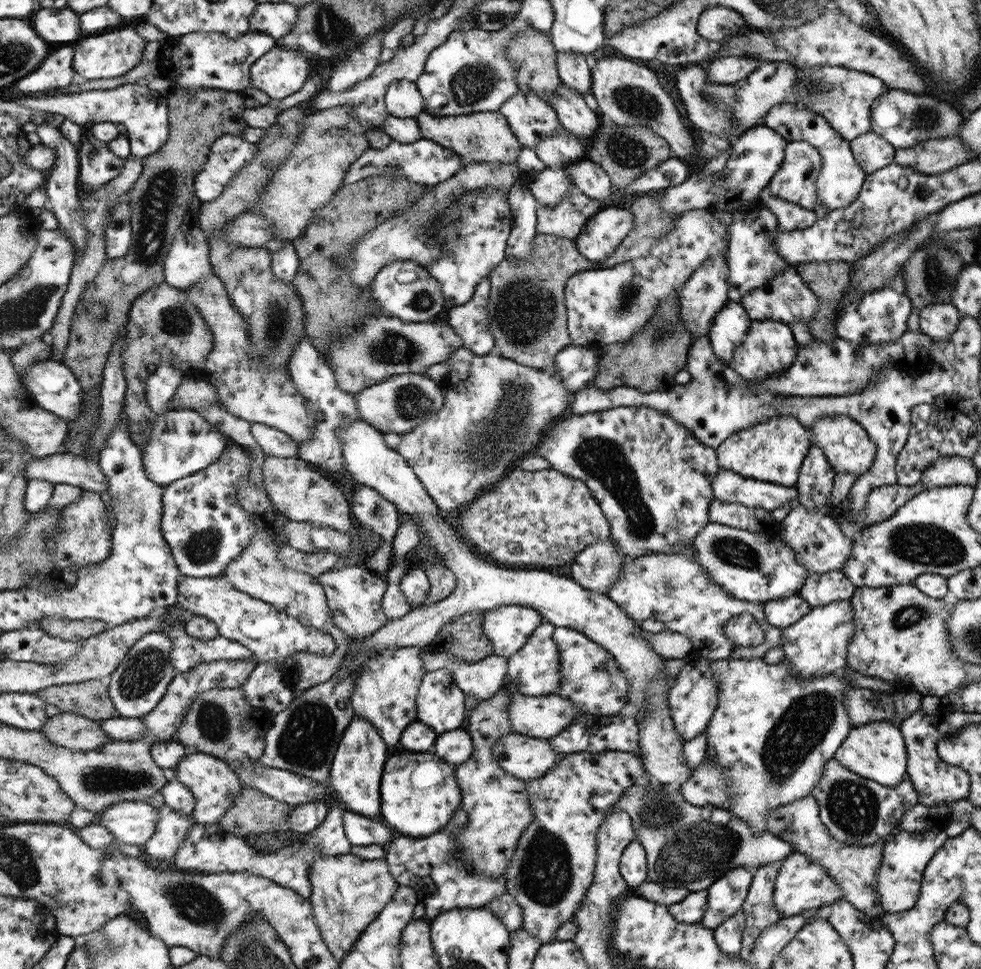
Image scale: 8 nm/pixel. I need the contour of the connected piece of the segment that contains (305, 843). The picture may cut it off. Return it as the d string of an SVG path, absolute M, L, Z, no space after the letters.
M330 806L326 818L311 833L306 834L303 840L294 842L294 845L282 847L270 854L258 854L254 851L247 839L238 837L218 824L195 823L191 827L187 838L175 856L176 868L198 872L198 875L218 874L218 872L250 872L252 875L266 878L284 888L291 888L304 898L310 898L311 862L318 857L336 856L350 853L353 844L346 838L343 827L343 812L345 809Z

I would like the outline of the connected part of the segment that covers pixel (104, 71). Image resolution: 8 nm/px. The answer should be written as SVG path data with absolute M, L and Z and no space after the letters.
M122 26L118 31L112 30L112 34L102 34L102 36L80 40L75 48L74 69L78 79L81 80L116 78L125 75L140 64L142 50L146 50L146 42L132 28Z

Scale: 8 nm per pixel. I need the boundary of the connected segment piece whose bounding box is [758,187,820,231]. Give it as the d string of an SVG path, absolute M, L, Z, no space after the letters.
M769 187L764 188L760 192L758 199L768 211L775 213L775 216L778 218L778 224L784 231L805 229L820 219L811 210L806 210L783 198L772 196Z

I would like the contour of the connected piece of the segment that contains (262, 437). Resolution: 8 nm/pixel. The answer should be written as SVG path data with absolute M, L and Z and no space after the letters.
M255 426L251 429L254 440L260 445L266 456L294 457L298 454L296 442L285 432L271 426Z

